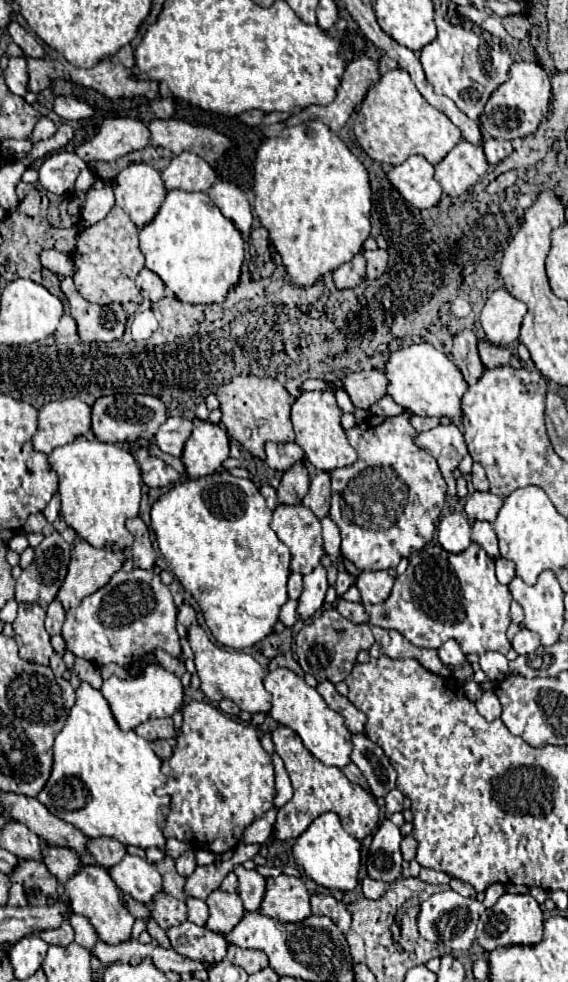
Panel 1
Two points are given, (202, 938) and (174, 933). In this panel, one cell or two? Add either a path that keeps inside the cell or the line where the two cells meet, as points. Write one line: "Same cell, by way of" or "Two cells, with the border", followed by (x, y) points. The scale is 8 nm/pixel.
Same cell, by way of (196, 951), (176, 944)

